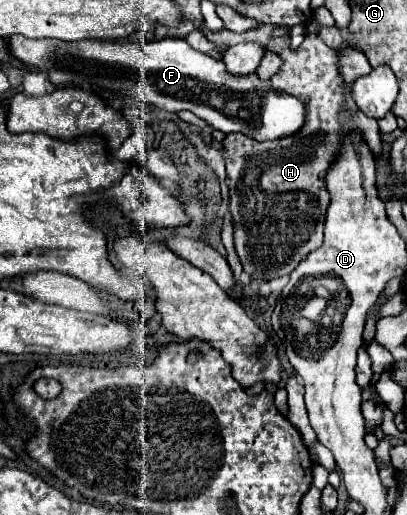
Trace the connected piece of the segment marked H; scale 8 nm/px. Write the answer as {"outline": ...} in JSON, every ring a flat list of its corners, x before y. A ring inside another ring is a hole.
{"outline":[[308,23,308,35,298,49,290,47,286,27,274,29,268,51,280,55,282,65,272,75,272,87,300,97,308,105,308,123,286,141,258,143,242,133,226,135,226,171,230,177,230,213,234,217,234,243,244,271,254,279,274,279,290,275,296,265,322,245,324,213,328,191,324,189,324,169,336,153,336,133,340,133,342,81,338,73,338,51,330,49,316,35,320,23]]}

